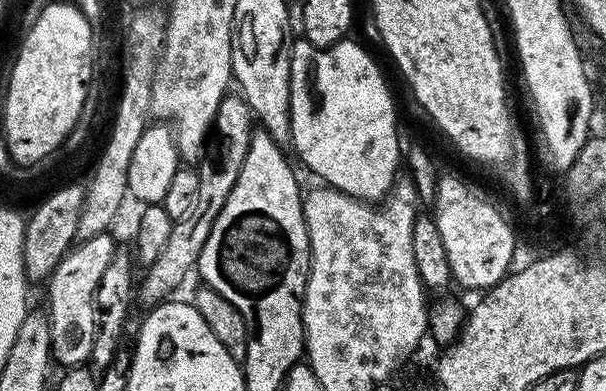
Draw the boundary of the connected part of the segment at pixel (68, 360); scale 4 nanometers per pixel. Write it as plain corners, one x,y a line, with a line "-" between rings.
111,232
99,233
73,244
46,282
46,312
52,332
52,356
57,366
80,367
92,356
92,300
98,279
102,279
118,248
117,242
112,242
112,236

